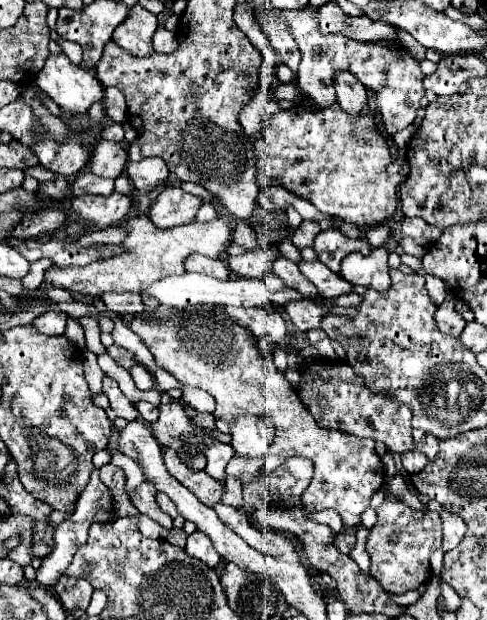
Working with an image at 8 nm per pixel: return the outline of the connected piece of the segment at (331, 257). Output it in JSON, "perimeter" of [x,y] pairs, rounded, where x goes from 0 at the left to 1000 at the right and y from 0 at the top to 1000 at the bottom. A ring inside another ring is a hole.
{"perimeter":[[[676,366],[647,382],[643,402],[655,421],[663,421],[688,440],[696,440],[696,427],[717,408],[729,408],[729,405],[745,411],[762,408],[762,395],[749,385],[717,385],[688,366]]]}

